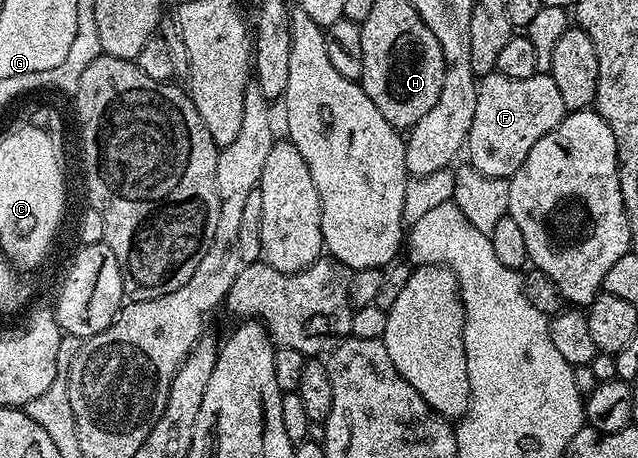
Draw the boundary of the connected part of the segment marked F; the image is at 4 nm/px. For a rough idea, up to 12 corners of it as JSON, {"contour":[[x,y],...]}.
{"contour":[[548,73],[481,76],[469,166],[509,180],[566,114]]}

